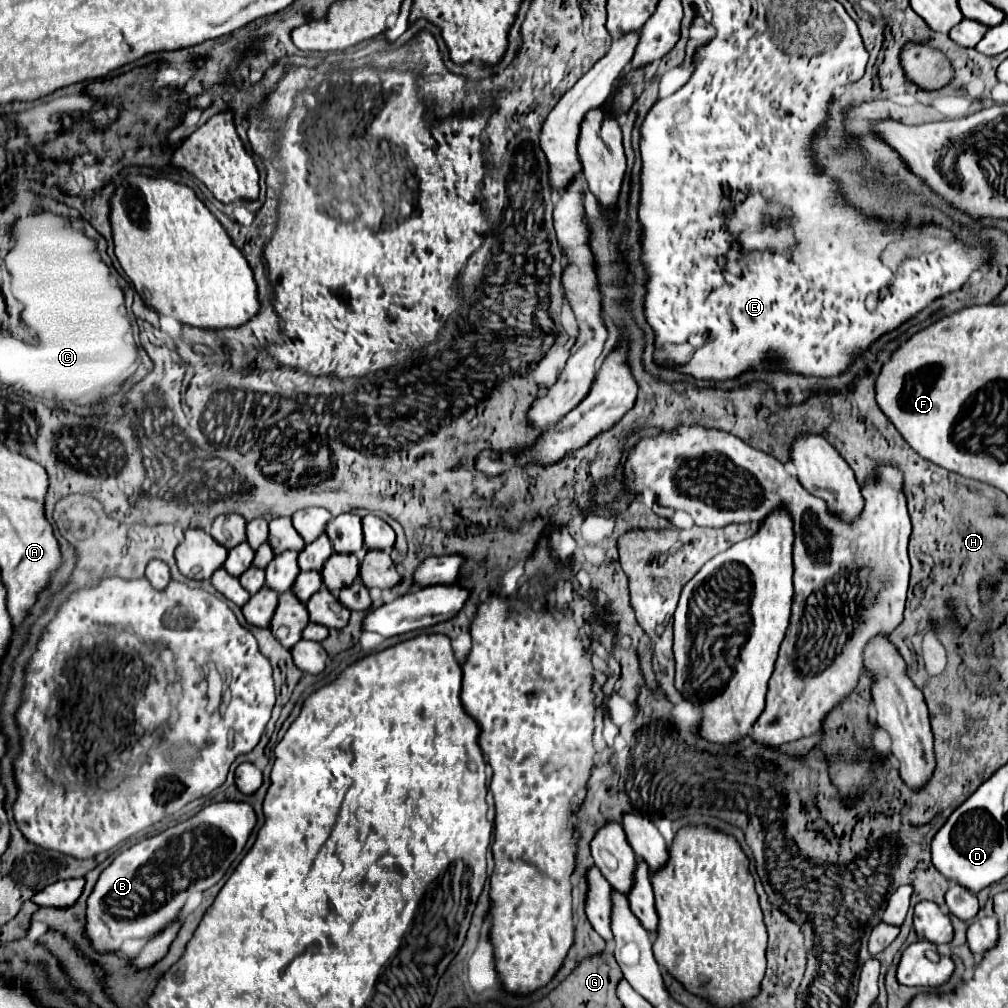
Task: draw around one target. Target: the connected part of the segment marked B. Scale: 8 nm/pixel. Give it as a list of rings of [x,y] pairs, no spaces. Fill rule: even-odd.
[[[245,801],[211,803],[195,817],[121,851],[99,875],[87,899],[85,935],[91,947],[97,953],[113,953],[127,939],[151,937],[167,927],[191,893],[213,887],[227,873],[255,823],[257,815]]]

